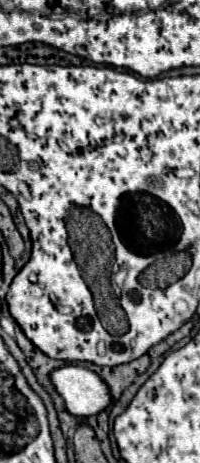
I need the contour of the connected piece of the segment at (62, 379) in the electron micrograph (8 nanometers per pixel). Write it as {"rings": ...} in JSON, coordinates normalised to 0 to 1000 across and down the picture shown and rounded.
{"rings":[[[325,788],[255,806],[255,823],[375,901],[485,896],[555,870],[545,836],[435,793]]]}

